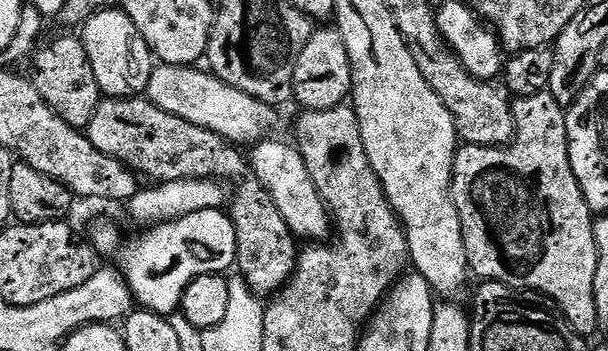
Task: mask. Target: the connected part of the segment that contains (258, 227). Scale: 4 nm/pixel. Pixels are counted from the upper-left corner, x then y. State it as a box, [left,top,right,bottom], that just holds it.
[231,180,299,294]

